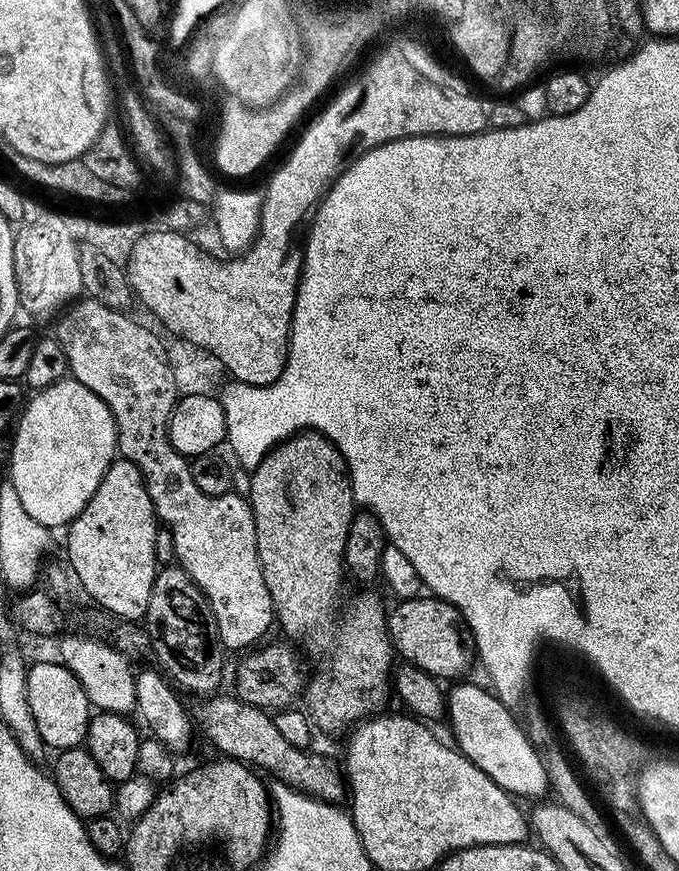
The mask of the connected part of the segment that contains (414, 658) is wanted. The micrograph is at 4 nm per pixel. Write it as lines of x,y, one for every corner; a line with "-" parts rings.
431,594
413,600
401,600
397,608
387,613
388,639
392,641
395,655
401,661
413,664
429,672
441,681
455,681
468,667
474,664
474,645
464,617
452,604
437,600

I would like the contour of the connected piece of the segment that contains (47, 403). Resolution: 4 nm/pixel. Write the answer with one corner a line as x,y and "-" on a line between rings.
63,378
48,388
39,389
36,396
25,403
18,423
15,425
16,437
12,440
12,476
10,482
26,506
26,514
34,518
49,530
63,529
72,523
72,519
90,502
102,474
117,459
116,424
112,420
112,411
100,401
91,390
77,380

